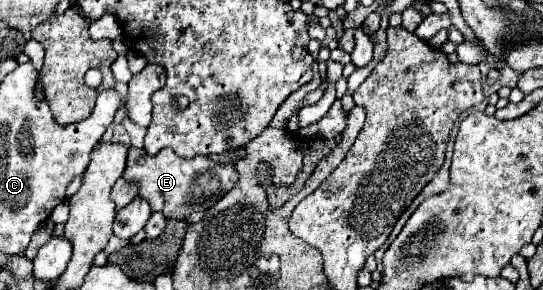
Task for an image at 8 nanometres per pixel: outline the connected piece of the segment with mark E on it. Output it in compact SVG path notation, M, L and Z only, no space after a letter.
M130 148L128 164L124 170L126 180L136 180L140 184L140 196L152 206L152 212L164 212L164 216L184 220L194 210L208 210L224 194L228 194L238 182L238 172L230 164L216 164L206 156L196 156L192 160L180 158L174 150L164 148L156 156L148 156L144 150Z

